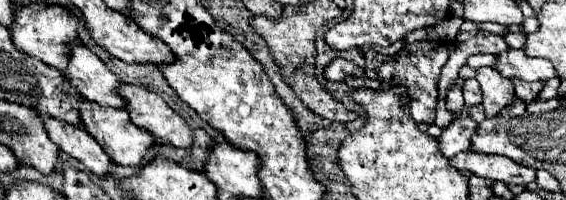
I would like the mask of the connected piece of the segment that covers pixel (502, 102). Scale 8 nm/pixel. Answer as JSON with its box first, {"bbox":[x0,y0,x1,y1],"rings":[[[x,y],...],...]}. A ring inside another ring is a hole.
{"bbox":[476,67,516,117],"rings":[[[480,67],[476,69],[476,79],[482,87],[484,93],[484,111],[486,117],[496,117],[504,107],[508,107],[516,95],[514,95],[514,85],[510,79],[502,77],[498,71],[494,71],[492,67]]]}

